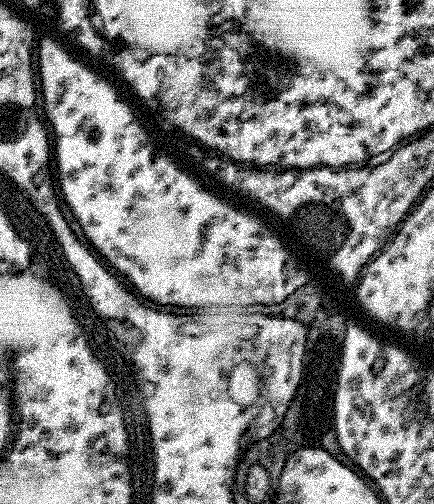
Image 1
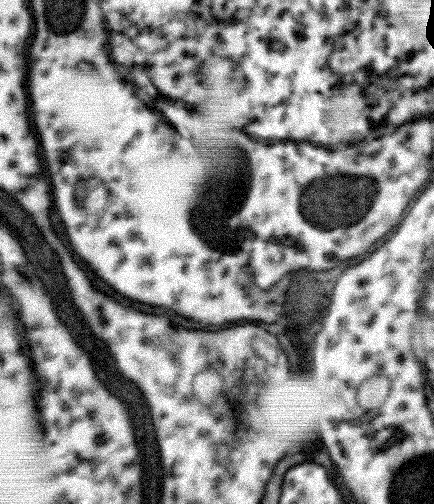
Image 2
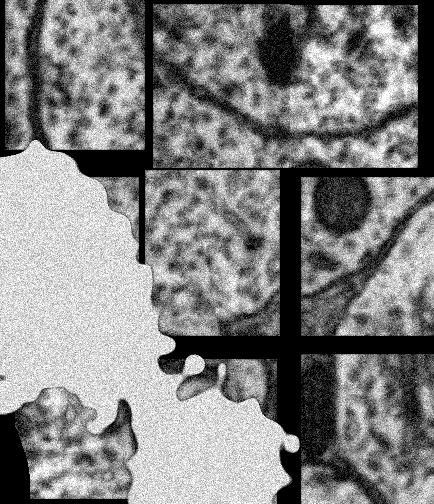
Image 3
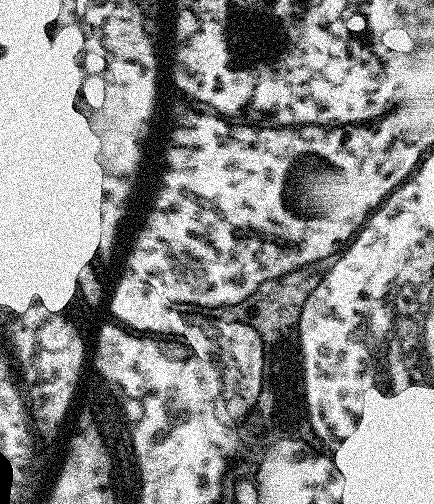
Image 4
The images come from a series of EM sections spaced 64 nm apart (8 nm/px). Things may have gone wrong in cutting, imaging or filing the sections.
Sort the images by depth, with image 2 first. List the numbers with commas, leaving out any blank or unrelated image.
2, 1, 4, 3

